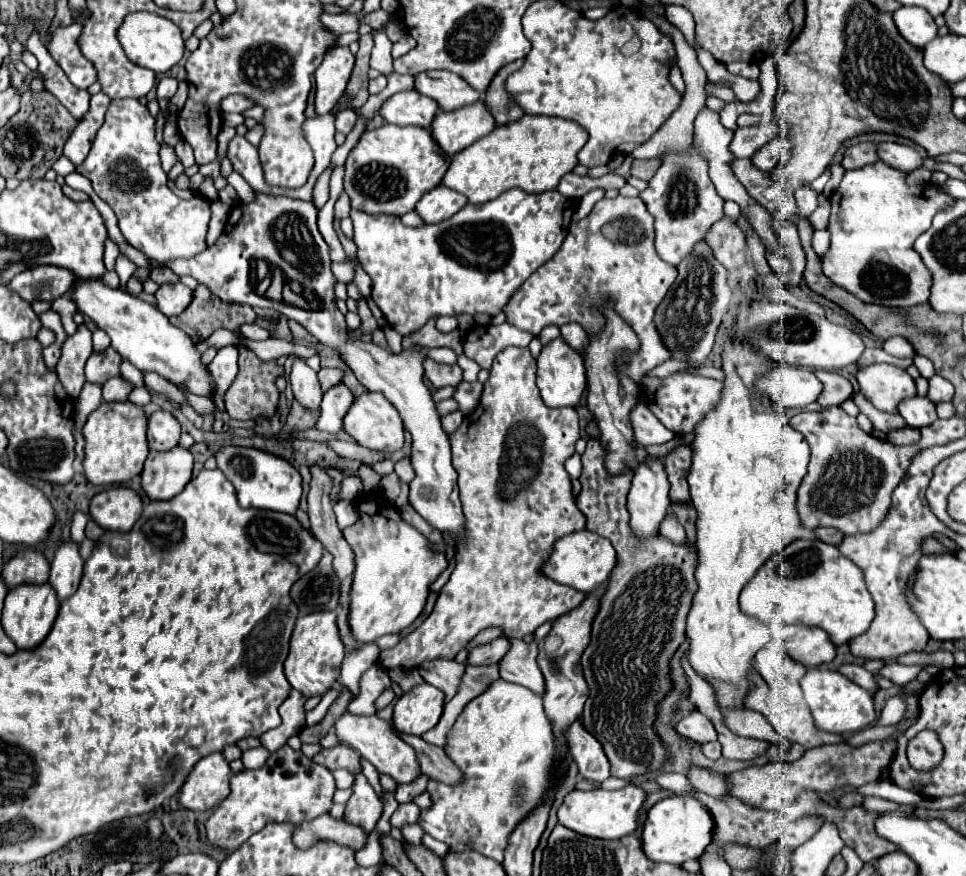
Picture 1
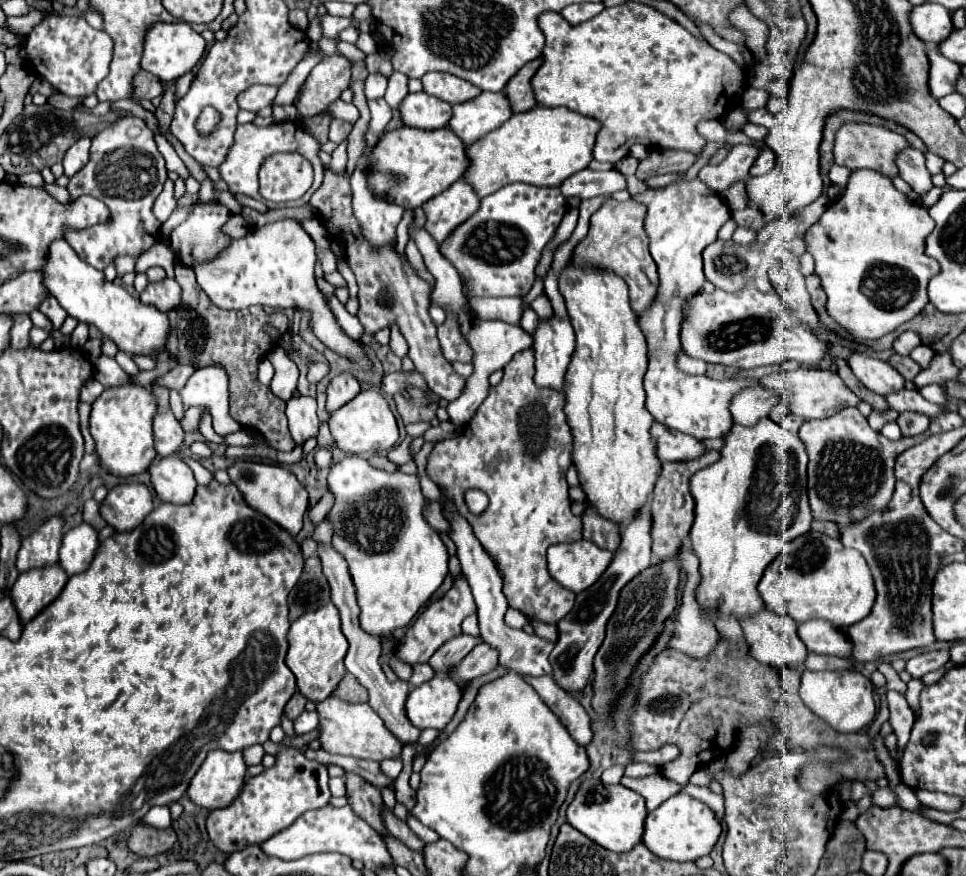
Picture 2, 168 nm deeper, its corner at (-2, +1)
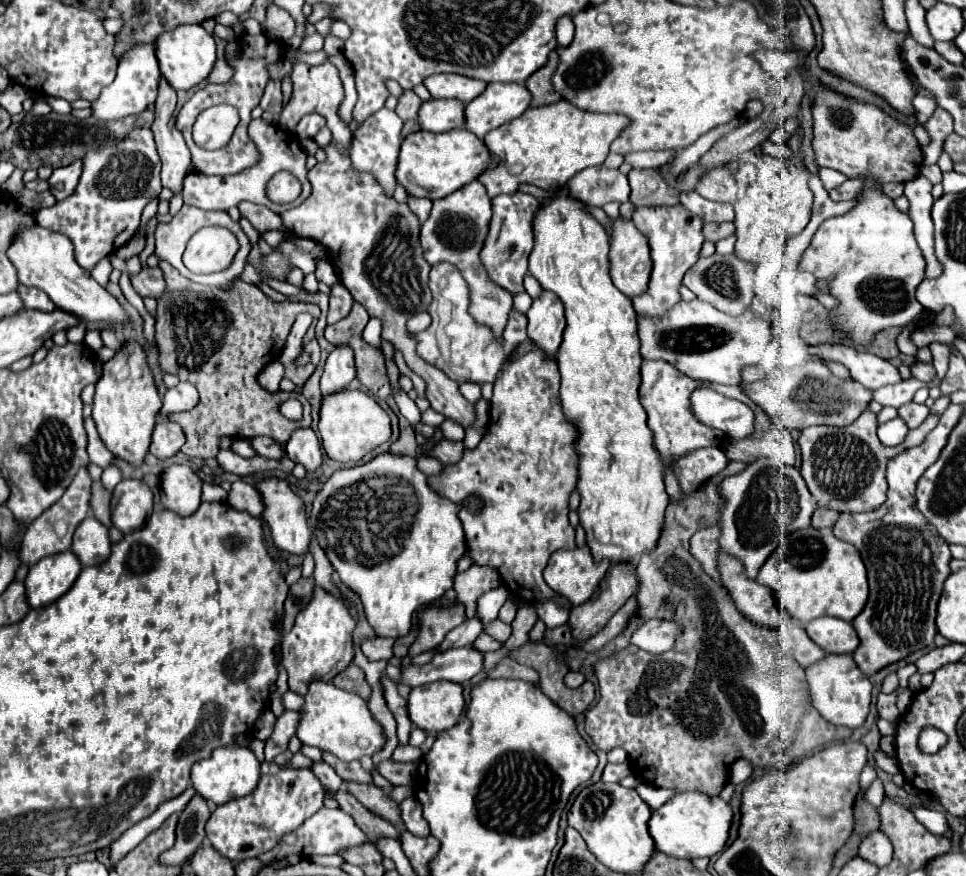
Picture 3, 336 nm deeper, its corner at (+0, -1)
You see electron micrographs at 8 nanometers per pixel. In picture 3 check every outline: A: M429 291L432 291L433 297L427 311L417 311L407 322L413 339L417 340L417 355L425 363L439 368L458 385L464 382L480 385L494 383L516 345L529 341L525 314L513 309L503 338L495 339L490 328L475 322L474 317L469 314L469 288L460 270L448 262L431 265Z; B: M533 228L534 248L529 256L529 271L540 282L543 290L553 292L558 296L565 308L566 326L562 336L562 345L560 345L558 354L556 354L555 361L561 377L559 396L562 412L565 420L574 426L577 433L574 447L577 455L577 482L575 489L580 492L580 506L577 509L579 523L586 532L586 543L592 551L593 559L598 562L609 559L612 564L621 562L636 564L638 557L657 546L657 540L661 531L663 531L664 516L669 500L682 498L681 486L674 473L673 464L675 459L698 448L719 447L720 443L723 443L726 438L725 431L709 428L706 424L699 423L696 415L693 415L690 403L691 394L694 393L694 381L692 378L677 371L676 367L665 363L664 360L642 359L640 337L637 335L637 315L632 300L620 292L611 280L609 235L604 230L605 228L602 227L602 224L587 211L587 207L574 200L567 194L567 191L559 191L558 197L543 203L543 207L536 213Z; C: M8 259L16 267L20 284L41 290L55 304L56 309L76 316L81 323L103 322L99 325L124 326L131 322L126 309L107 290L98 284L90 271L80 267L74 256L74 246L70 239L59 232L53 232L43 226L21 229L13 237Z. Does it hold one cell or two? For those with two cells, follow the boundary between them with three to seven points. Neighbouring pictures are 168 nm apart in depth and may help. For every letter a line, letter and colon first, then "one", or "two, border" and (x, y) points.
A: two, border (427, 310), (430, 317), (428, 326), (422, 331), (412, 333)
B: two, border (643, 359), (638, 399), (652, 433), (652, 445), (664, 467), (664, 490), (670, 499)
C: one

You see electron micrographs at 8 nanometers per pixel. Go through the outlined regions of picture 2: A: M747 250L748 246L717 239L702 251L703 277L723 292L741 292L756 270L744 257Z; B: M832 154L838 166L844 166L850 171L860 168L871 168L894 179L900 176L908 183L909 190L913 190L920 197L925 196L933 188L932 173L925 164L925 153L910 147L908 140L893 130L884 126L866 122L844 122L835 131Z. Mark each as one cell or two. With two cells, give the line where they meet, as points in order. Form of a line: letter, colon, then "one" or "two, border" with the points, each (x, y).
A: one
B: two, border (909, 147), (906, 147), (896, 158), (899, 174)

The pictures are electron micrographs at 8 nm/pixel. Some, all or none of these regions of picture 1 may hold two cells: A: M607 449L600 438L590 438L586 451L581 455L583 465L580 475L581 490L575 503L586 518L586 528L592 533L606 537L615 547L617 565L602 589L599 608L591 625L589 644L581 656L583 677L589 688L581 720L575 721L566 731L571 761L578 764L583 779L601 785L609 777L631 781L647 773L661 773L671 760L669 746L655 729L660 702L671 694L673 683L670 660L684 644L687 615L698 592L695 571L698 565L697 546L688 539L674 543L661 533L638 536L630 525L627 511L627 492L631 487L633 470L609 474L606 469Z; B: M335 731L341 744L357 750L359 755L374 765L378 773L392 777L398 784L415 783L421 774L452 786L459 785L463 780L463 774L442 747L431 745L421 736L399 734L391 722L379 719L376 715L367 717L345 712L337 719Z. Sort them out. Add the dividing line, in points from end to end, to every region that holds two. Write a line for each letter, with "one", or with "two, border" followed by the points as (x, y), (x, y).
A: two, border (581, 720), (582, 726), (601, 746), (609, 762), (609, 773), (611, 775)
B: two, border (399, 734), (414, 749), (423, 773)

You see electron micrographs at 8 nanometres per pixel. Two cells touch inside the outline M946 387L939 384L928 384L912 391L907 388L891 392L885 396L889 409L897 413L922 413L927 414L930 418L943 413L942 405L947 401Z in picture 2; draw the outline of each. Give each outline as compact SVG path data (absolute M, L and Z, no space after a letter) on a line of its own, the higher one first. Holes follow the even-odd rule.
M928 384L919 388L918 391L928 402L933 402L941 406L948 402L945 397L946 387L942 387L939 384Z
M907 388L891 392L885 396L889 409L897 413L922 413L927 414L930 418L943 413L944 409L941 405L928 402L920 395L919 391L912 391Z

